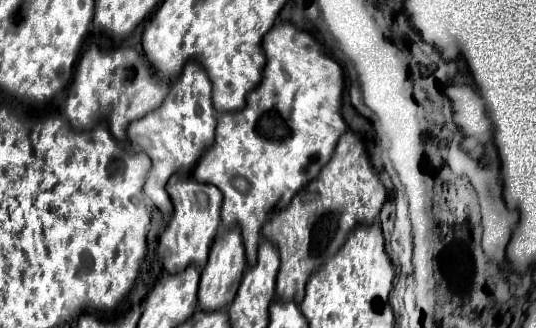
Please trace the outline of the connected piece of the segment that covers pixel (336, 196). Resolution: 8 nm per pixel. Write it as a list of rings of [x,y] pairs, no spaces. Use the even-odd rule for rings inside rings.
[[[347,131],[339,139],[331,161],[321,169],[319,177],[301,189],[287,209],[279,211],[263,225],[263,237],[271,241],[281,257],[275,295],[281,301],[301,303],[309,277],[321,269],[345,243],[347,235],[359,225],[373,225],[387,191],[381,185],[361,139]]]

